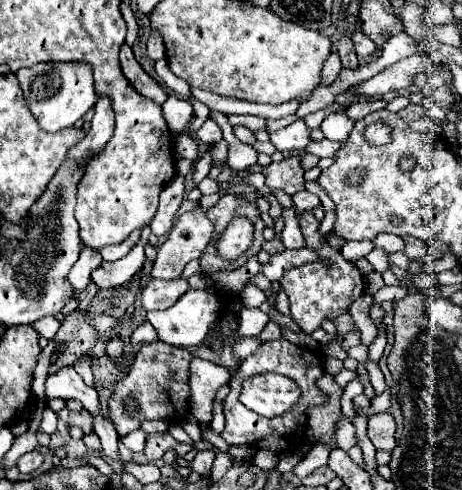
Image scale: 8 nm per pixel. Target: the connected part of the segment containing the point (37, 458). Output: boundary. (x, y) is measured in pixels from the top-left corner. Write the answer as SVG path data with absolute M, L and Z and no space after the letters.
M28 452L28 454L24 454L24 456L18 458L16 468L18 468L22 474L30 474L30 472L34 472L36 468L40 468L42 462L44 462L44 456L42 456L40 452Z

